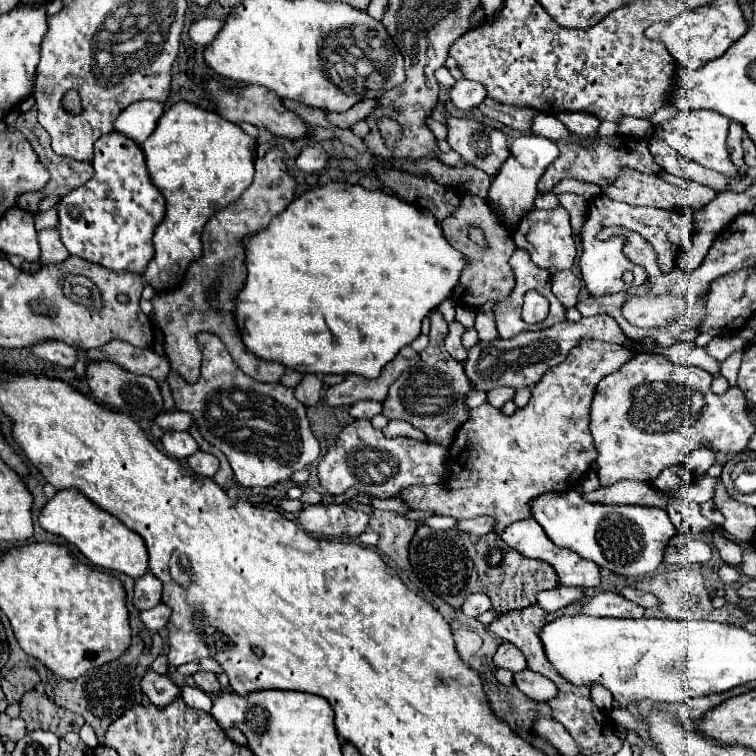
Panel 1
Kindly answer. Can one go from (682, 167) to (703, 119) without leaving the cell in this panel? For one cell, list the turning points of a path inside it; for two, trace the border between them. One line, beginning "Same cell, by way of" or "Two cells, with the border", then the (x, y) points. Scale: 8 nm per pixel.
Two cells, with the border (653, 137), (662, 138), (662, 141), (667, 142), (680, 155), (688, 156), (693, 162), (697, 162), (697, 164), (704, 168), (718, 171), (729, 179)

